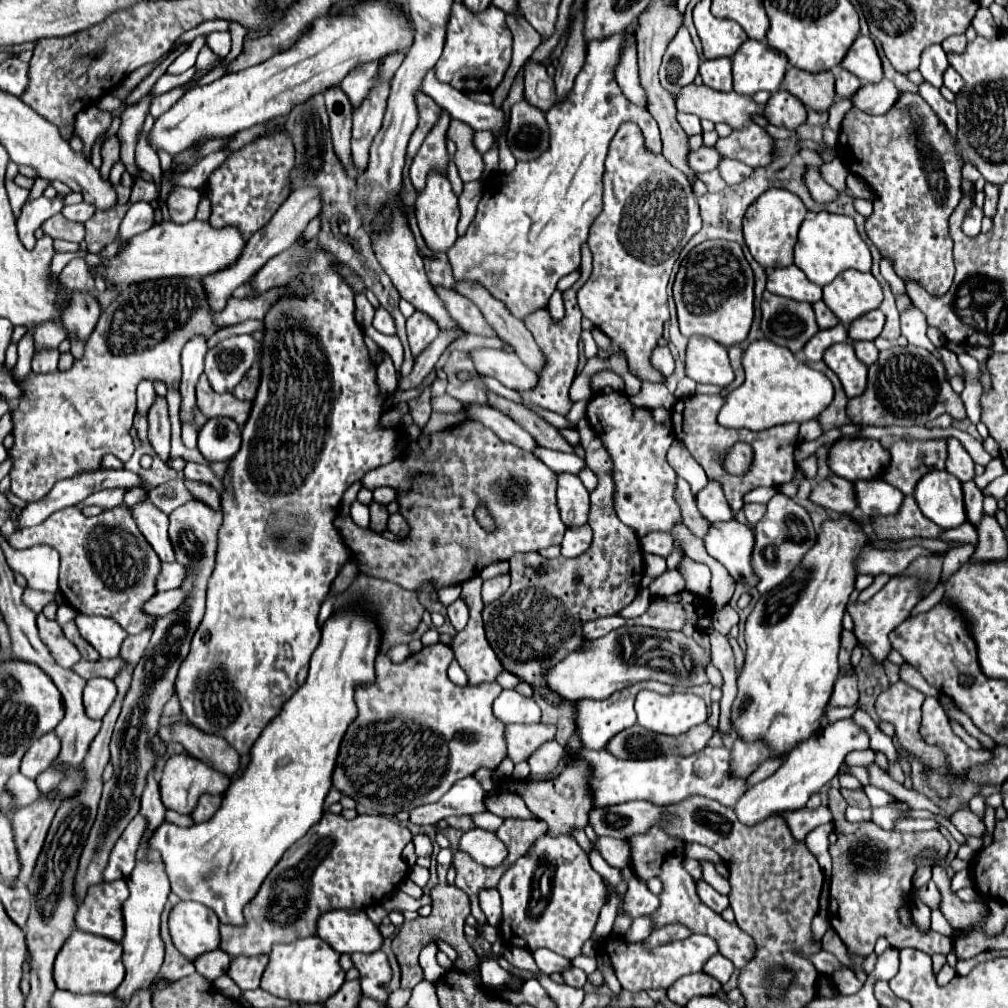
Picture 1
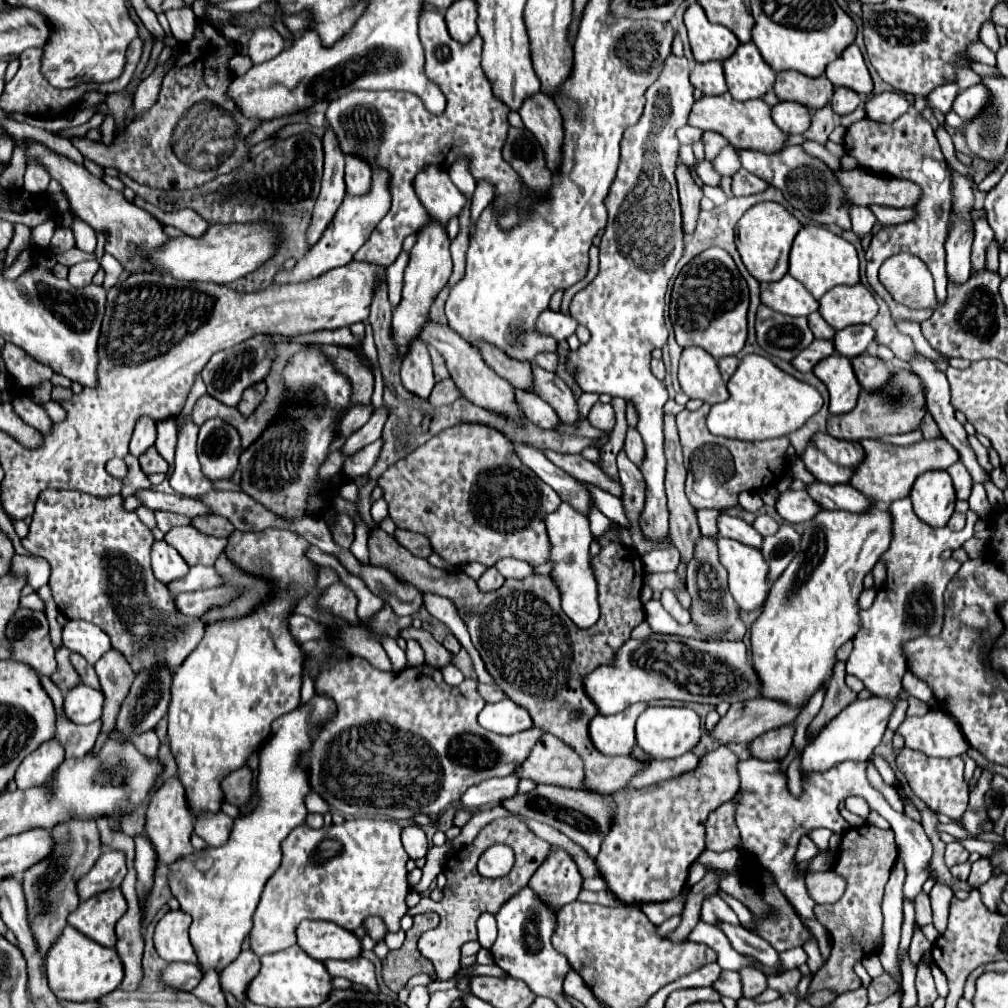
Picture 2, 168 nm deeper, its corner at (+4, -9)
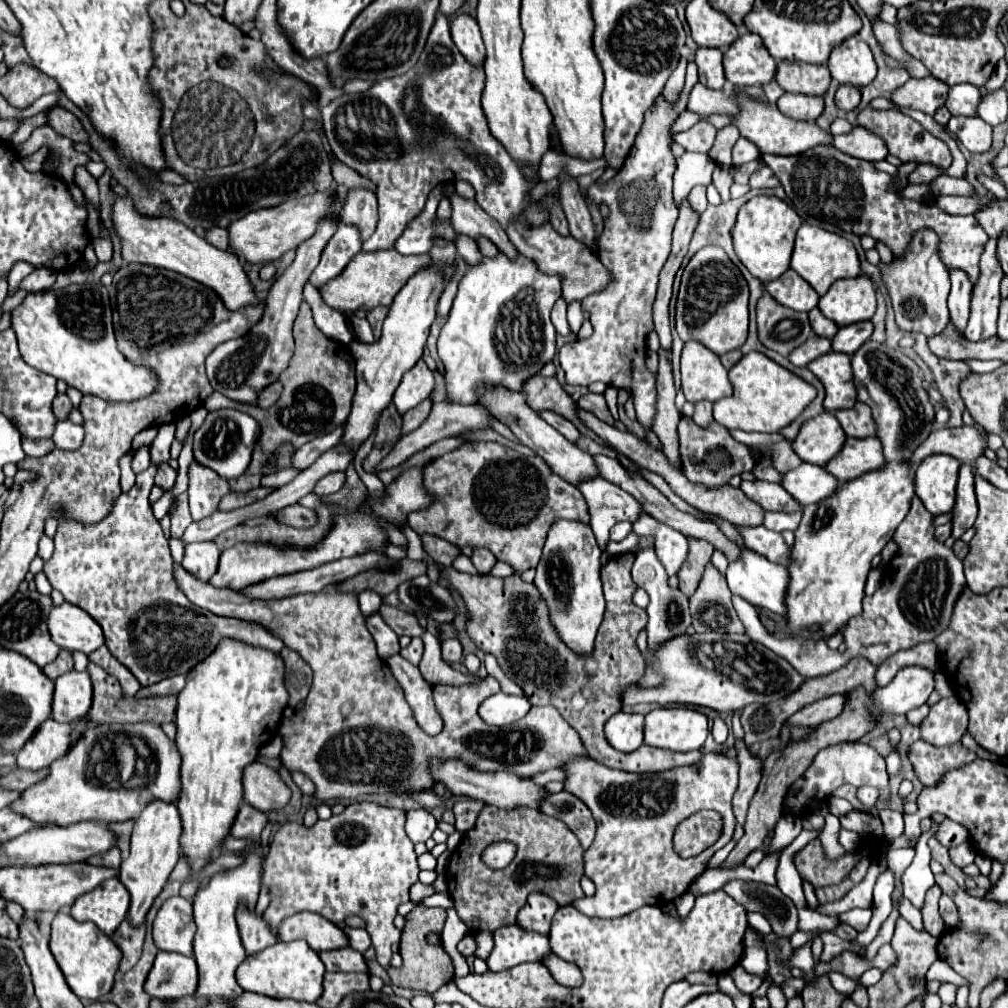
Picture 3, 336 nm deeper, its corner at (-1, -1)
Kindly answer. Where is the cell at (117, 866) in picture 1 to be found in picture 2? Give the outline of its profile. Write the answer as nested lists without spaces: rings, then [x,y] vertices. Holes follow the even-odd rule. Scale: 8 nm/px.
[[[122,851],[104,853],[98,859],[96,867],[92,867],[92,871],[88,871],[86,875],[82,875],[76,881],[76,893],[78,893],[80,901],[86,901],[100,891],[120,887],[124,877],[126,877],[126,857],[124,857],[124,853]]]

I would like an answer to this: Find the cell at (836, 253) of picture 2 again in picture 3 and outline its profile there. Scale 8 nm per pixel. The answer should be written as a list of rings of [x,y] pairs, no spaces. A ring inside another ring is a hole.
[[[803,223],[797,231],[795,249],[793,249],[793,257],[791,257],[791,269],[797,271],[819,295],[825,295],[827,289],[831,287],[831,283],[835,283],[837,279],[857,277],[861,273],[857,249],[849,239],[845,239],[837,233],[825,231],[821,227],[809,225],[809,223]]]

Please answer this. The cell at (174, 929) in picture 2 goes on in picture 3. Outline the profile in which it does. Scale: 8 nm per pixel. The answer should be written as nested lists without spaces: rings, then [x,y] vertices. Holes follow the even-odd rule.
[[[171,897],[163,903],[153,923],[153,941],[161,951],[193,955],[193,905],[183,897]]]

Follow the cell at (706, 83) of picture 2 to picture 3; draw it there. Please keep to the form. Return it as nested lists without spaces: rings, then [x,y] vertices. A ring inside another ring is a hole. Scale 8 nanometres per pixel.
[[[697,49],[695,63],[699,67],[699,83],[709,89],[723,89],[725,71],[723,71],[723,53],[719,49]]]

